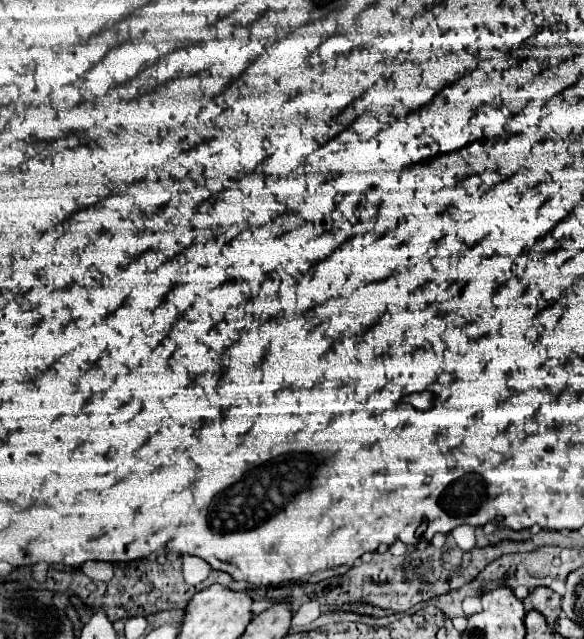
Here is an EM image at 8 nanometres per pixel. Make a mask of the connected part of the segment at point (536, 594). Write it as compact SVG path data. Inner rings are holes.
M536 587L530 591L530 595L524 599L524 603L532 603L536 611L540 611L548 623L554 623L562 609L560 609L560 595L554 593L548 587Z

